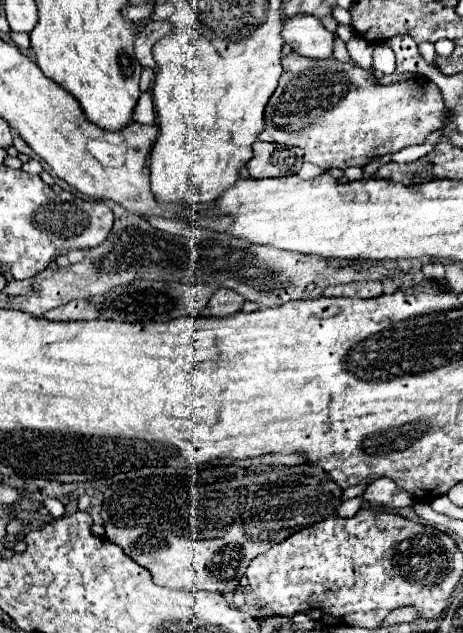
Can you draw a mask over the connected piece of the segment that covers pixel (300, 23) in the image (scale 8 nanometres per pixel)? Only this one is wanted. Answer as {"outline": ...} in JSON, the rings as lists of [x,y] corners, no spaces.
{"outline":[[[296,16],[296,20],[286,20],[282,36],[286,44],[290,44],[292,50],[300,56],[314,60],[332,58],[336,36],[312,16]]]}

